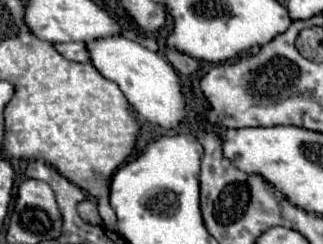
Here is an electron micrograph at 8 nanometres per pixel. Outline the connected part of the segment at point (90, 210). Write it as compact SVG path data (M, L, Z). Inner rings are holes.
M94 200L82 202L82 204L78 206L78 212L80 212L82 220L86 220L86 222L90 222L90 224L96 224L96 226L104 226L104 222L102 222L102 218L100 218L100 214L98 214L98 206L96 206Z

